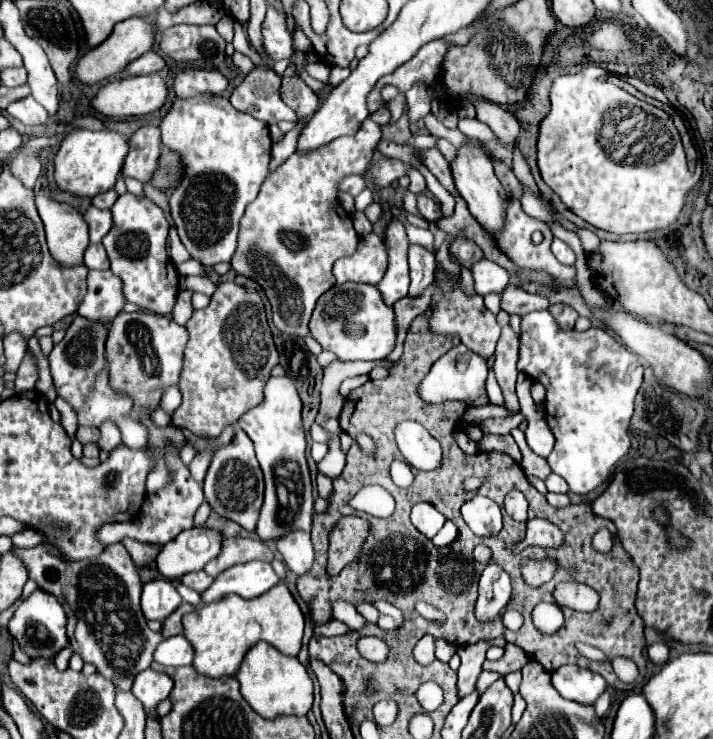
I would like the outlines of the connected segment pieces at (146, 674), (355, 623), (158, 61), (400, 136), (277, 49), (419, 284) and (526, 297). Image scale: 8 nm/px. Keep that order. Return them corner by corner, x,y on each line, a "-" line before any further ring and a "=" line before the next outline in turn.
148,668
136,676
132,694
142,702
148,718
158,718
156,706
170,696
172,686
174,686
174,682
168,674
=
338,600
332,604
332,616
344,624
348,624
352,630
362,630
368,622
364,620
364,616
360,616
356,612
356,608
344,600
=
148,52
148,54
136,58
134,62
130,62
130,64
124,68
124,72
126,72
128,76
144,76
144,74
154,74
154,72
162,70
164,66
166,66
164,58
160,58
156,52
=
402,112
400,120
396,124
388,124
382,126
382,136
384,140
396,142
396,144
404,144
412,134
410,134
410,122
408,122
408,112
=
268,8
262,22
262,46
272,62
288,60
292,56
292,38
286,30
286,20
274,8
=
410,244
408,262
410,262
410,280
412,280
408,296
418,296
424,288
430,288
436,278
434,252
418,244
=
508,284
502,290
502,294
500,294
500,308
506,310
508,314
524,316
528,312
548,308
548,300
542,298
542,296
538,296
538,294
530,294
524,288
518,288
518,286

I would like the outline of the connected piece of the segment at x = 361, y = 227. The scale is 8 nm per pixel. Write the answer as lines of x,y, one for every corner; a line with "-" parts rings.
354,212
352,220
354,220
354,228
356,228
358,236
366,236
366,234
372,232
372,224
370,224
370,220
362,212

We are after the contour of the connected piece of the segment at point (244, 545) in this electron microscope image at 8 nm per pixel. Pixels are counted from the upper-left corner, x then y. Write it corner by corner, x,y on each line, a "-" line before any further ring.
226,538
222,544
222,554
214,558
210,564
204,566
204,570
216,578
224,570
232,568
232,564
242,564
248,560
272,560
272,550
262,540
250,540
250,538

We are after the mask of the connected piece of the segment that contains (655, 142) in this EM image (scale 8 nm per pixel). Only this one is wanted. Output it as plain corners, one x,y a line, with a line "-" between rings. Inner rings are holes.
592,66
582,68
576,74
558,76
550,90
550,112
538,128
538,168
544,182
560,196
560,200
582,220
594,228
612,234
642,234
672,226
684,204
688,192
696,186
688,166
680,134
668,112
630,96
626,90
598,80
592,74
-
624,108
618,116
618,132
604,132
604,120
610,110

